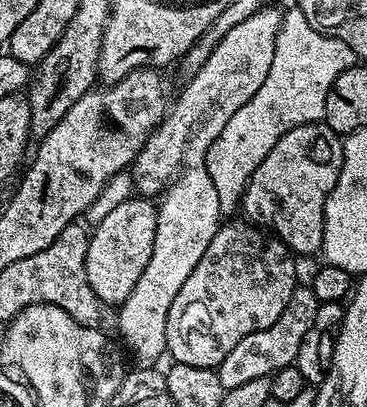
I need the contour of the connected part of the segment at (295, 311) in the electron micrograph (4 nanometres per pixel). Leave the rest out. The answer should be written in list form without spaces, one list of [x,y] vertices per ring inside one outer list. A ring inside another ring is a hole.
[[[310,285],[296,286],[293,297],[289,297],[289,305],[269,329],[261,329],[249,333],[249,337],[241,337],[237,345],[229,352],[229,357],[221,361],[217,368],[224,391],[237,389],[237,385],[246,385],[248,381],[257,381],[257,377],[272,376],[275,372],[292,366],[297,357],[297,349],[301,349],[301,341],[305,333],[309,333],[309,325],[313,325],[313,317],[317,317],[319,298],[313,293]]]

